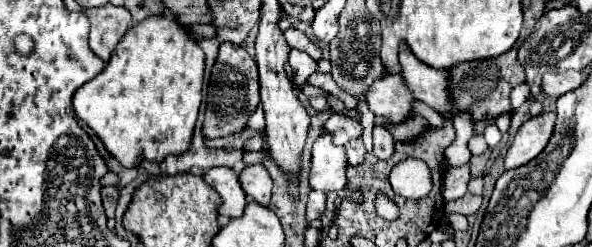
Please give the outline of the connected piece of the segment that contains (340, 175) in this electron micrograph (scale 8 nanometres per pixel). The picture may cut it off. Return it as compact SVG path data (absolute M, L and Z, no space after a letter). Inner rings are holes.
M321 134L311 148L311 172L309 186L311 190L321 190L325 194L339 192L345 188L347 156L343 146L333 146L331 136Z

